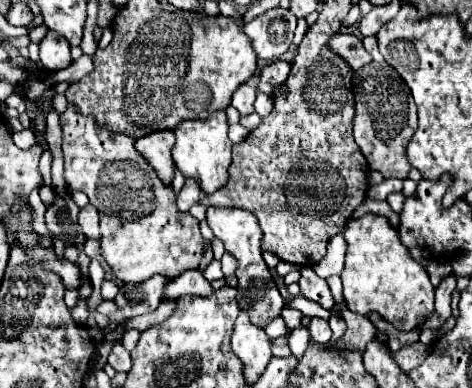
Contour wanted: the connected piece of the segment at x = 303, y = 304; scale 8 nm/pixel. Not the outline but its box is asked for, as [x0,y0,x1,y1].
[286,296,330,320]

